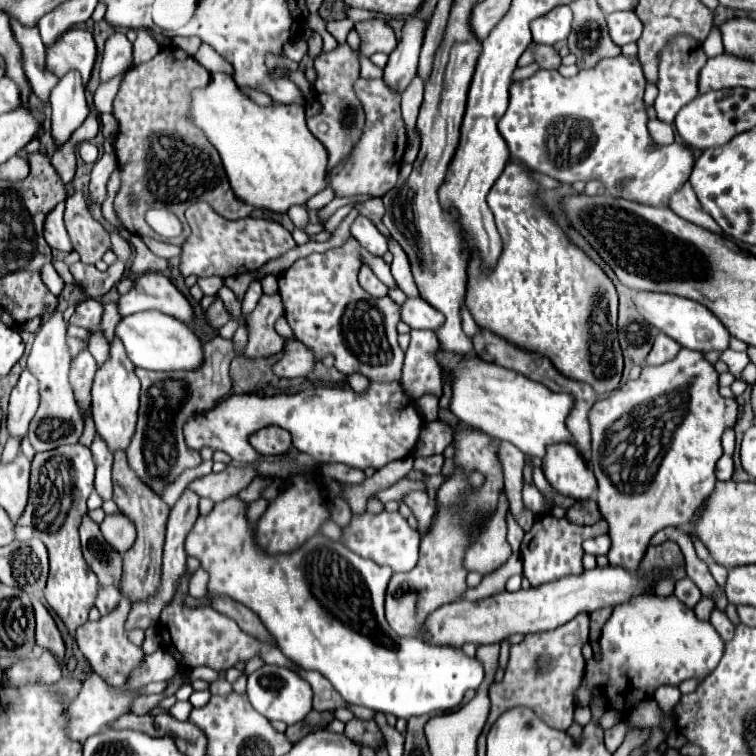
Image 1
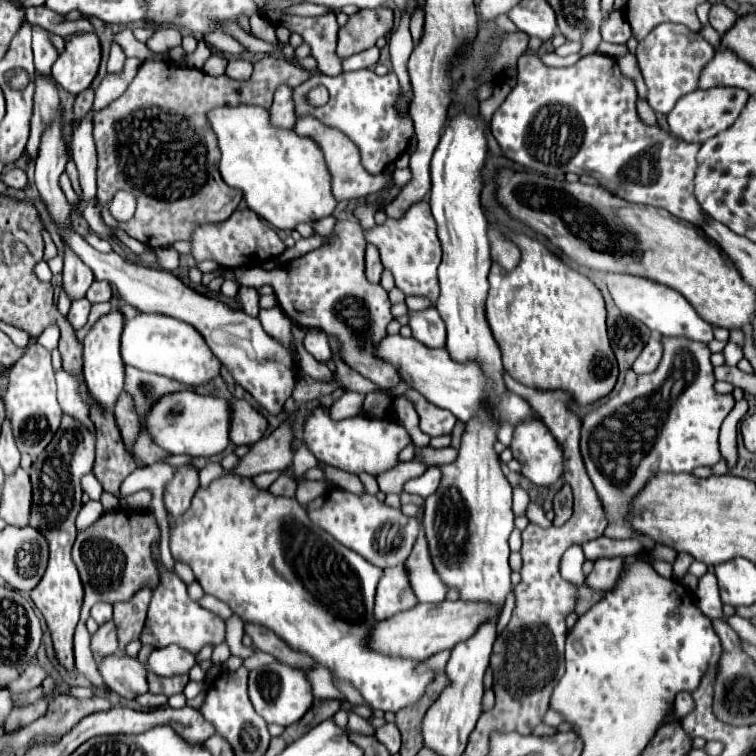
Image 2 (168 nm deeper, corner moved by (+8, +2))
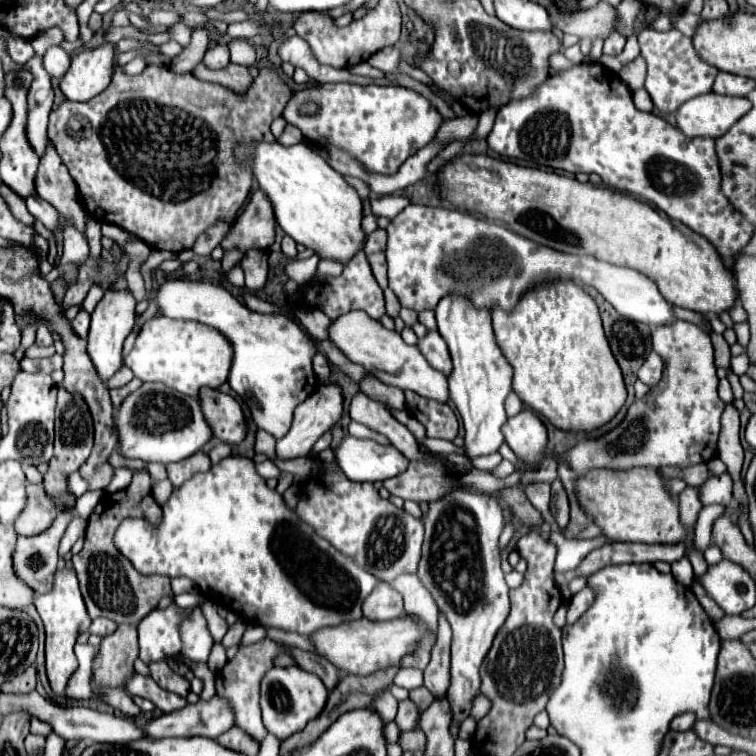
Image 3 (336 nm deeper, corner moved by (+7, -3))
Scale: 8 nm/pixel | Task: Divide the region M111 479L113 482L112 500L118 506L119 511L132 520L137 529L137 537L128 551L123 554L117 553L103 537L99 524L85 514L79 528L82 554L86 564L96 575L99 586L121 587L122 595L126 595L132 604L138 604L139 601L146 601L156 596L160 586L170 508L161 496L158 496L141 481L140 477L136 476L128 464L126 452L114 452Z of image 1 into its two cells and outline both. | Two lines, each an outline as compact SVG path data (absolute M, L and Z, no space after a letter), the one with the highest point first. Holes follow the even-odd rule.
M114 452L111 471L113 482L112 500L119 511L130 518L137 529L137 537L128 551L123 553L122 595L126 595L132 604L146 601L156 592L162 578L162 562L165 545L165 533L170 508L164 503L161 496L153 492L148 485L136 476L128 464L126 452Z
M87 514L81 521L79 536L84 560L92 568L99 586L122 587L123 554L117 553L107 543L99 524Z

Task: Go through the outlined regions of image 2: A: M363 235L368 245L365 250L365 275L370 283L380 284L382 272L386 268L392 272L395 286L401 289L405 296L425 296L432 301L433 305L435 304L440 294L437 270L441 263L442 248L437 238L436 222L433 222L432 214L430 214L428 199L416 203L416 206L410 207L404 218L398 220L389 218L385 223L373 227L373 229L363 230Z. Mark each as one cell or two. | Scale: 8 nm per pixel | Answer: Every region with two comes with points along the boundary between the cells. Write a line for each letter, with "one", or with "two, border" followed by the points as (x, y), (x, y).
A: two, border (368, 245), (372, 245), (378, 251), (380, 262), (384, 268)

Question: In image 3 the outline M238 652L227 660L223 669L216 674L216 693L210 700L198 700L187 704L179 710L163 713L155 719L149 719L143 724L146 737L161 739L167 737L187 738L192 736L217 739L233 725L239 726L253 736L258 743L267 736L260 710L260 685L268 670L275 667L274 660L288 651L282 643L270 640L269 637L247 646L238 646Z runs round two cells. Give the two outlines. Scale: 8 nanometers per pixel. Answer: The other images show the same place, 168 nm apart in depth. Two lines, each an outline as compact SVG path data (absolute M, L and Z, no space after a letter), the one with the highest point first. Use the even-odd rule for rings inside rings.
M269 637L259 640L247 646L238 646L238 652L231 658L227 660L223 669L216 674L215 688L216 693L219 696L223 696L229 700L233 710L234 715L234 725L239 726L253 736L258 743L267 736L267 731L262 721L262 713L260 710L260 685L262 678L265 677L268 670L275 667L274 660L279 655L283 655L288 651L288 647L282 643L270 640Z
M215 693L210 700L198 700L197 703L187 704L179 710L163 713L155 719L149 719L143 724L146 737L161 739L167 737L187 738L192 736L217 739L223 732L227 732L234 725L235 711L227 698Z

